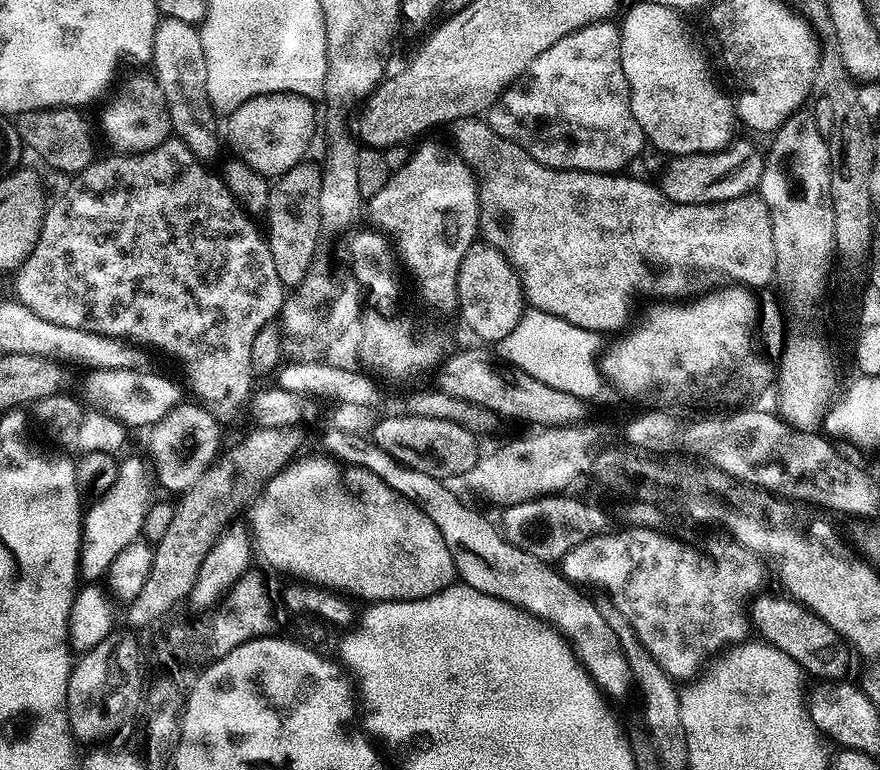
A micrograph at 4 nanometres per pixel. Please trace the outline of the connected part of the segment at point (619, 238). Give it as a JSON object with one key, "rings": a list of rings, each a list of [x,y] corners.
{"rings":[[[468,116],[464,120],[458,120],[455,124],[451,125],[450,132],[452,132],[452,140],[456,143],[454,146],[454,152],[469,168],[472,169],[472,175],[476,179],[476,186],[480,193],[480,232],[482,233],[483,239],[489,244],[493,244],[502,255],[512,263],[512,267],[515,268],[516,273],[520,276],[520,284],[524,287],[524,299],[533,309],[538,311],[545,311],[546,314],[557,316],[560,319],[565,319],[566,322],[573,323],[574,326],[581,327],[582,330],[588,330],[597,334],[604,334],[604,332],[612,332],[616,334],[621,331],[629,323],[628,315],[632,312],[632,296],[636,296],[639,292],[642,292],[646,296],[654,295],[654,298],[664,298],[671,288],[676,288],[680,284],[680,279],[683,278],[684,272],[688,272],[691,268],[702,268],[708,272],[710,270],[714,272],[725,272],[729,276],[729,281],[735,282],[740,286],[747,286],[749,289],[757,290],[763,284],[772,284],[776,274],[776,259],[774,258],[774,230],[772,229],[772,223],[770,222],[770,210],[766,210],[766,202],[762,199],[759,194],[747,194],[744,196],[738,196],[733,200],[723,200],[720,204],[679,204],[674,202],[670,198],[666,198],[666,194],[662,194],[662,190],[655,184],[647,184],[644,180],[635,180],[632,176],[624,176],[628,174],[613,174],[610,172],[572,172],[569,168],[551,168],[546,166],[542,162],[538,162],[530,154],[526,154],[526,150],[522,150],[522,146],[511,143],[506,138],[499,136],[494,129],[488,125],[487,119],[477,118],[474,116]]]}

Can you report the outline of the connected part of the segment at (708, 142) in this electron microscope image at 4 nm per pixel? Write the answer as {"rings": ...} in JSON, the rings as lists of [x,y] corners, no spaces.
{"rings":[[[651,2],[645,4],[636,4],[624,16],[624,21],[619,21],[620,29],[620,49],[622,50],[622,70],[626,74],[626,82],[630,90],[630,110],[634,114],[634,118],[638,122],[638,126],[642,126],[644,131],[645,141],[649,145],[652,144],[660,152],[668,152],[669,157],[674,156],[689,156],[695,152],[717,152],[719,148],[725,148],[727,144],[731,144],[734,139],[732,127],[737,127],[738,117],[734,107],[733,97],[727,96],[720,89],[718,81],[712,77],[712,68],[708,65],[708,60],[704,57],[702,49],[696,45],[696,40],[692,37],[692,32],[688,29],[688,24],[683,20],[685,18],[679,11],[672,9],[670,6],[654,5]]]}

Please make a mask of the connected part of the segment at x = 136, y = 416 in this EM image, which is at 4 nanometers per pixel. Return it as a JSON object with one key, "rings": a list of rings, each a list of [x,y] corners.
{"rings":[[[140,368],[89,371],[86,375],[84,402],[93,411],[114,417],[127,428],[149,427],[161,420],[173,406],[181,403],[179,388],[166,376],[156,372],[142,372]]]}

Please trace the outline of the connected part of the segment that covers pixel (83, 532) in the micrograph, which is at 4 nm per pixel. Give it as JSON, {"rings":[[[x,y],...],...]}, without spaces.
{"rings":[[[128,456],[125,460],[119,461],[116,469],[116,477],[109,488],[103,489],[99,493],[100,500],[96,501],[88,510],[83,513],[82,527],[80,529],[80,561],[78,576],[84,582],[96,582],[107,573],[109,566],[130,546],[135,540],[141,539],[142,518],[146,518],[148,505],[153,503],[152,484],[148,481],[148,472],[144,469],[144,464],[136,456]]]}

